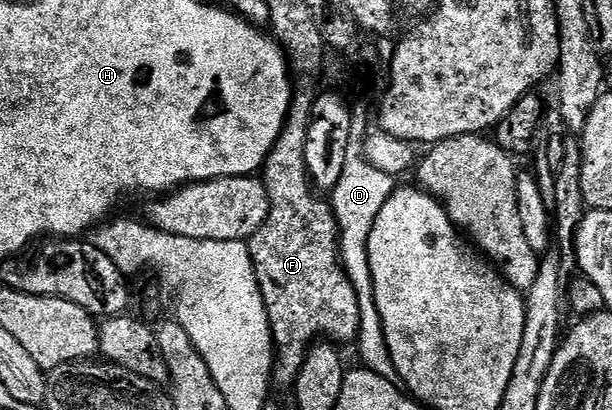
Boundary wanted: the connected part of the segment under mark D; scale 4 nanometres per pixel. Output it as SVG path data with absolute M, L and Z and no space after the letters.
M360 132L351 133L347 143L345 166L341 178L331 191L332 210L339 228L339 253L343 270L350 278L358 296L358 308L361 314L359 336L355 346L363 360L362 365L374 374L389 380L400 387L402 382L396 370L395 362L389 356L388 346L384 340L383 325L376 310L375 297L372 292L372 274L368 260L368 238L376 222L377 214L384 207L385 201L395 189L394 177L384 174L371 166L364 158L364 140L366 135Z

